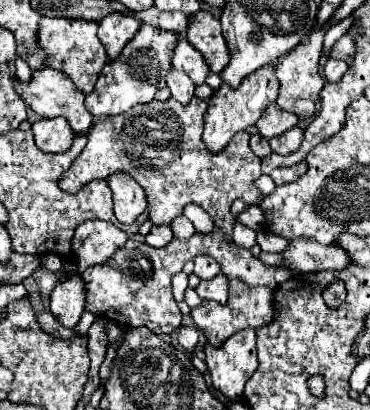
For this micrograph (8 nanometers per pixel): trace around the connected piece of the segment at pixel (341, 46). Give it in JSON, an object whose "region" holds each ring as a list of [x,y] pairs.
{"region":[[[344,35],[342,39],[338,39],[338,41],[334,43],[334,47],[332,47],[332,51],[330,51],[330,57],[342,59],[342,61],[346,61],[348,65],[352,65],[352,59],[354,59],[354,41],[352,41],[348,35]]]}

